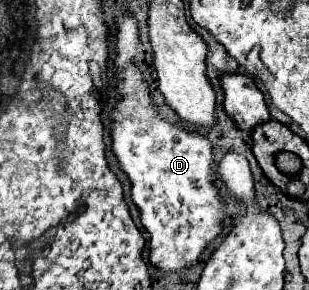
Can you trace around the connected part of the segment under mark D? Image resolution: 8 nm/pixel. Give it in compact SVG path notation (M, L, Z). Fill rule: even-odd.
M120 16L116 42L118 56L114 66L122 100L112 112L112 150L120 168L130 174L132 200L142 212L142 226L150 232L150 262L162 272L182 270L196 264L202 250L222 232L224 214L218 190L214 188L216 174L212 172L212 146L208 138L186 132L178 124L170 124L156 114L144 76L134 64L138 54L136 44L136 20L132 16Z

